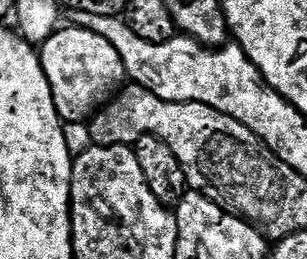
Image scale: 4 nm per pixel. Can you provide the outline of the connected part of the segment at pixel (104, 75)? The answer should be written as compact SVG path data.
M57 28L53 35L39 46L40 62L50 83L54 107L61 122L87 122L92 114L121 88L126 77L124 64L118 51L114 51L114 47L110 47L110 43L102 39L102 35L89 29L67 28Z

